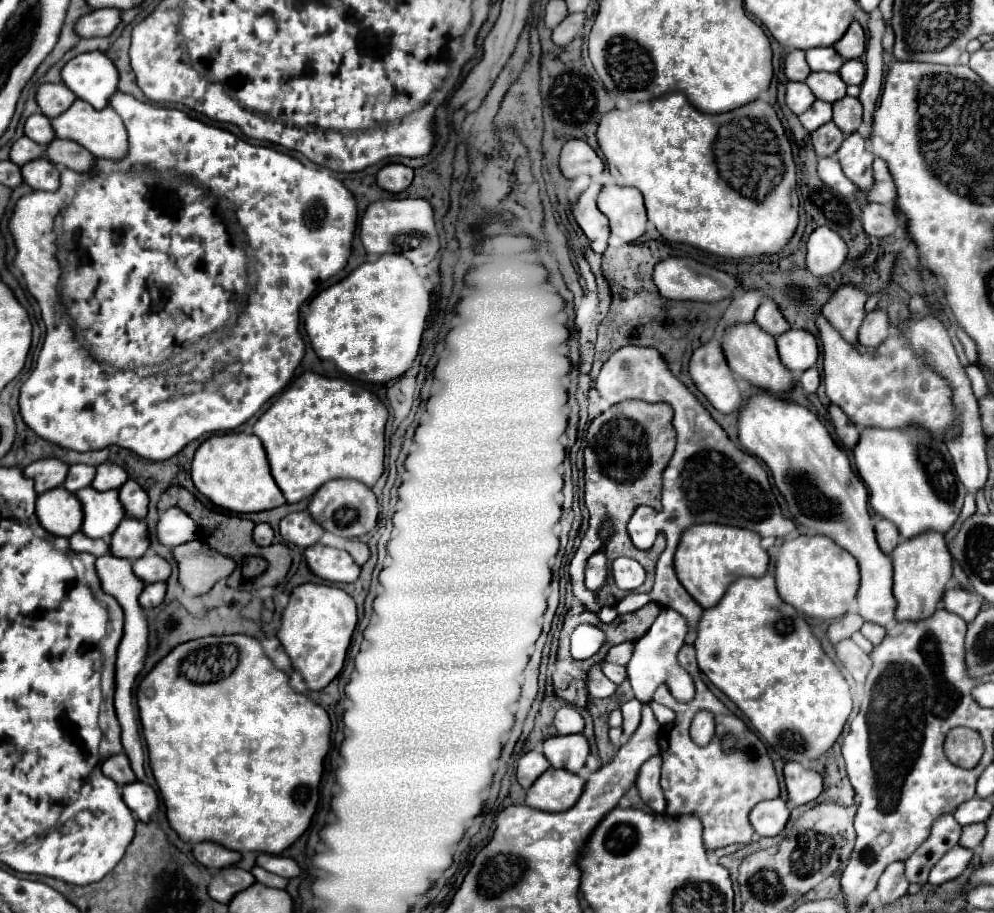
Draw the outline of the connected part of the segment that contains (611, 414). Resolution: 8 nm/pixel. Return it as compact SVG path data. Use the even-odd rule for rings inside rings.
M621 401L617 405L613 405L611 409L607 409L605 413L601 413L597 419L591 421L589 431L587 431L587 447L583 451L583 459L585 459L585 505L591 513L589 519L589 529L571 561L571 583L573 583L573 593L575 593L575 601L577 603L585 603L587 605L587 591L583 585L583 573L585 573L585 559L593 553L599 551L601 545L605 547L607 555L609 555L609 563L615 561L617 557L631 557L635 561L639 561L643 565L643 569L647 571L647 579L645 579L645 593L651 591L653 587L653 575L655 575L655 565L659 555L665 551L667 545L666 538L663 533L659 533L655 545L649 551L637 551L627 535L627 523L631 519L631 515L635 513L635 509L639 505L649 505L653 509L661 509L661 475L663 469L667 467L673 451L675 451L675 429L671 425L673 419L673 409L667 403L645 403L645 401ZM603 521L611 523L611 537L601 543L599 539L599 525Z

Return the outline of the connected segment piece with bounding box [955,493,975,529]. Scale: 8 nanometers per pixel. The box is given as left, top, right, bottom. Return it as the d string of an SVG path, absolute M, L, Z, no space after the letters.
M967 493L967 497L965 497L965 505L962 507L961 515L959 515L959 521L957 521L955 529L963 523L965 517L969 517L969 515L973 515L973 513L975 513L975 497L973 497L973 493Z

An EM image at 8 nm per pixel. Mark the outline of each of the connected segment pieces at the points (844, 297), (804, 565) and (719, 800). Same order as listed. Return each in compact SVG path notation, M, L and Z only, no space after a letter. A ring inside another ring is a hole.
M839 285L823 307L823 315L837 327L845 341L857 345L857 331L865 319L865 301L869 295L855 285Z
M799 535L783 543L775 581L785 603L793 605L799 613L815 619L837 619L847 613L847 607L857 595L859 565L853 555L833 543L833 539L825 535Z
M683 645L677 653L677 663L685 667L685 671L693 677L695 683L695 697L687 703L677 701L665 683L661 683L655 691L655 701L661 705L671 707L677 717L671 725L665 725L665 729L659 733L659 747L663 757L663 771L661 771L661 787L663 795L667 799L667 815L687 815L695 813L703 821L703 841L709 849L727 847L731 843L751 843L753 827L747 819L749 811L765 799L779 797L779 781L773 769L773 763L767 755L765 745L759 741L759 737L747 729L747 725L737 719L703 683L701 671L695 661L695 647ZM697 711L711 711L715 719L715 735L709 745L699 747L693 743L689 735L689 725ZM733 733L739 741L733 751L723 751L721 747L721 735ZM749 737L749 739L741 739ZM749 745L749 747L747 747Z

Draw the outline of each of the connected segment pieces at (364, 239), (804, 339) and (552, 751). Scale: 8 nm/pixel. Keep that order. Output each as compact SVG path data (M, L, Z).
M385 199L375 201L367 207L365 215L361 217L359 237L369 255L385 255L397 253L407 257L415 267L423 267L431 263L441 249L439 233L435 229L433 207L427 199Z
M789 329L777 337L777 351L781 363L789 371L807 371L815 367L819 357L817 339L811 333L797 329Z
M581 733L549 737L545 739L543 749L545 757L555 769L565 769L571 773L579 773L589 755L589 743Z

